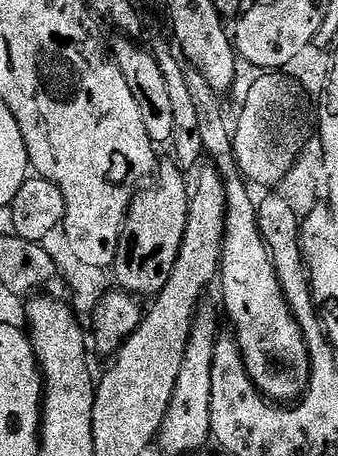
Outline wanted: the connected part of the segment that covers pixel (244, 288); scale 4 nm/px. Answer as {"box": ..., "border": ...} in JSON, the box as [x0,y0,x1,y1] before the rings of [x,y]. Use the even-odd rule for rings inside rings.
{"box":[220,176,310,403],"border":[[[241,176],[226,177],[226,235],[223,242],[222,263],[220,266],[220,285],[226,299],[226,309],[230,312],[230,319],[238,331],[236,340],[243,360],[246,362],[247,372],[267,398],[278,403],[294,403],[305,394],[310,387],[310,349],[306,346],[306,337],[302,334],[302,327],[290,302],[286,300],[286,292],[282,290],[282,283],[278,278],[278,271],[274,266],[274,258],[270,255],[270,248],[262,237],[258,227],[258,210],[256,201],[250,198],[247,182]]]}

